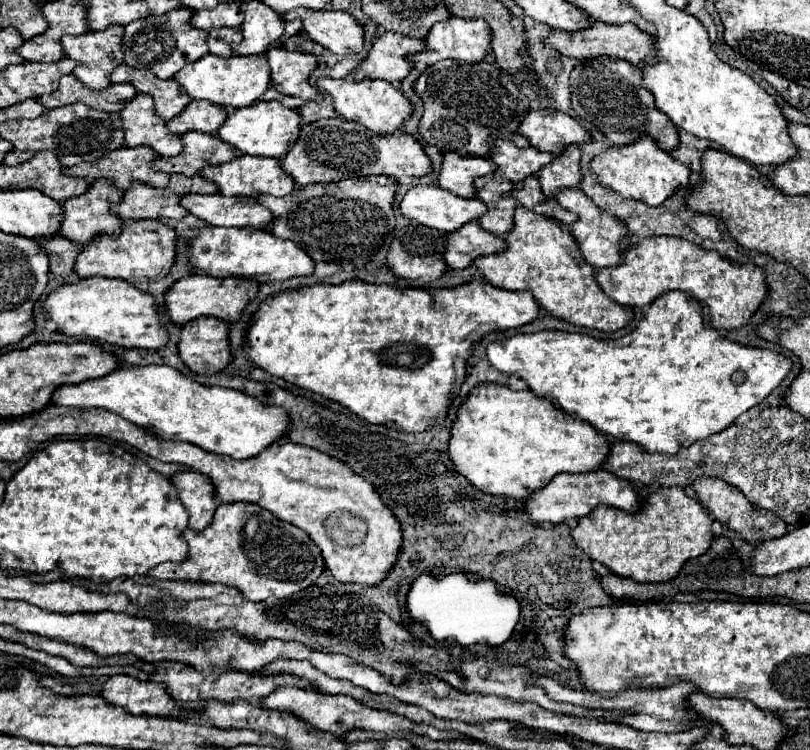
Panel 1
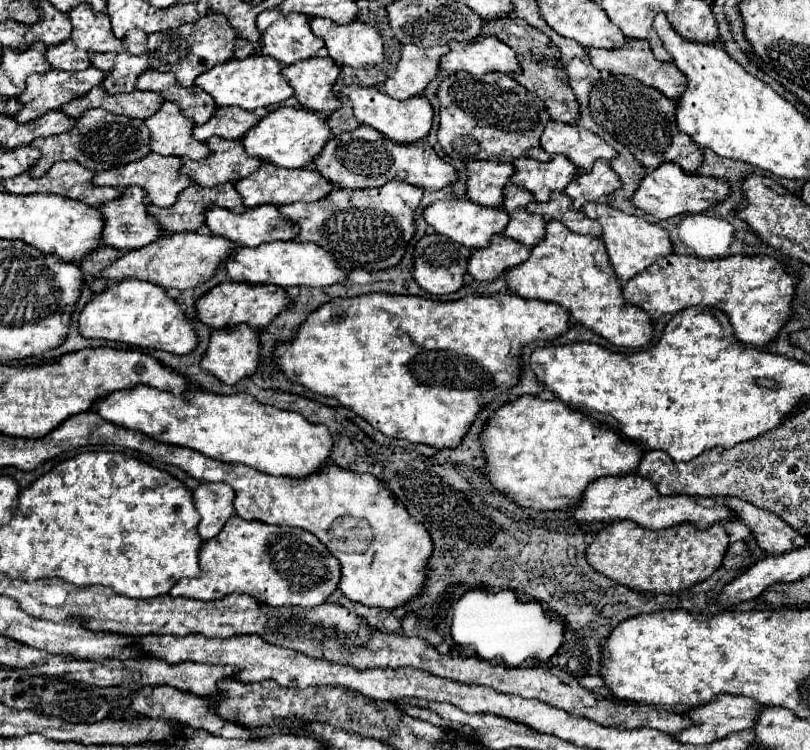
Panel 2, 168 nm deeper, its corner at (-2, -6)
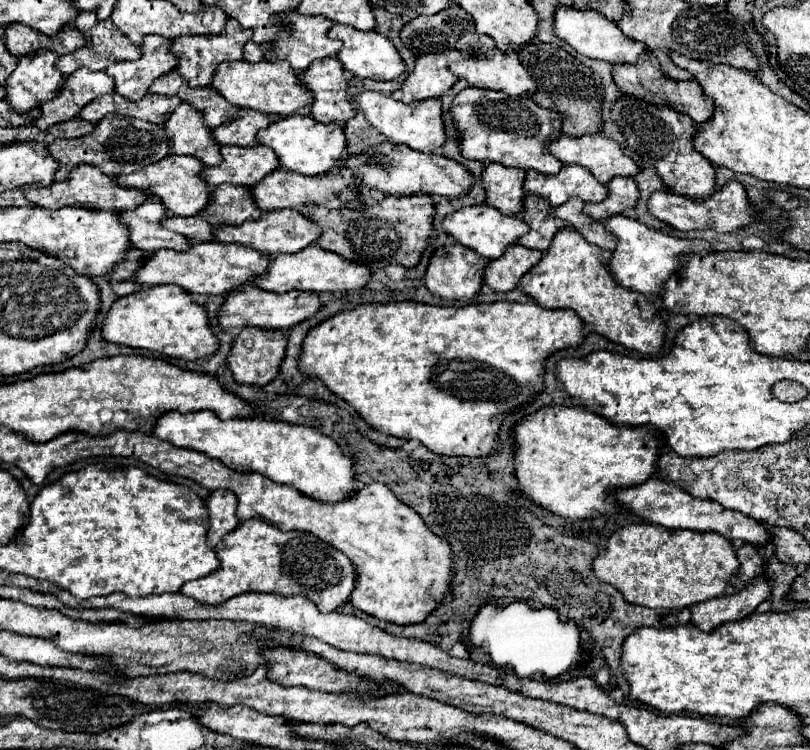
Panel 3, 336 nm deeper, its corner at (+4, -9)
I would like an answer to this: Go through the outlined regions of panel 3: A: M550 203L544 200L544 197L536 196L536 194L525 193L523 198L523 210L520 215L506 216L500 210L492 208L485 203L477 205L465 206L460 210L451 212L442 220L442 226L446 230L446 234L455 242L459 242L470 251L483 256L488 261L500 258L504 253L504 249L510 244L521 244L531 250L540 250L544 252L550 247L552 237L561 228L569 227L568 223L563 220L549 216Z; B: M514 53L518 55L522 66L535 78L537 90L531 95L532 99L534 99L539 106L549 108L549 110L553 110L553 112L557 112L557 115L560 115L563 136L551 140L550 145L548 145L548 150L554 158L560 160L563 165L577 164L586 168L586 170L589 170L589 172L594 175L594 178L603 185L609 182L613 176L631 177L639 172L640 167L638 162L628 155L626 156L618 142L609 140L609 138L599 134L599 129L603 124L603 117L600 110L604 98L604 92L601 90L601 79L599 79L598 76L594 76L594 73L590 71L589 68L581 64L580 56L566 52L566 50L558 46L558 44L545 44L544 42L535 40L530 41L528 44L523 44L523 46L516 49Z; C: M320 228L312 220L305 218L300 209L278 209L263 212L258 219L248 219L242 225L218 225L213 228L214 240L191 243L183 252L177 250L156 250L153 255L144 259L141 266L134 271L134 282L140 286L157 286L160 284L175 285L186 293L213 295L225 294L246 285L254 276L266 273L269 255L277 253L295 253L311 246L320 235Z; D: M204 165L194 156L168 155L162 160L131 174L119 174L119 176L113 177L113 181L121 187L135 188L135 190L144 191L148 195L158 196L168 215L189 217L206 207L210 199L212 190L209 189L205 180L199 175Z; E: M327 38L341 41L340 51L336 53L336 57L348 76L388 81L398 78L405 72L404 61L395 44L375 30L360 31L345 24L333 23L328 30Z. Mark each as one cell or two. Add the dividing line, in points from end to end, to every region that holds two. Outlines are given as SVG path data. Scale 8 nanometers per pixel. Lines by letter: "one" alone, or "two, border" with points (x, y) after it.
A: two, border (520, 215), (528, 229), (516, 240), (517, 242)
B: two, border (598, 133), (585, 133), (577, 136), (563, 135)
C: two, border (214, 240), (241, 243), (268, 255)
D: one
E: one

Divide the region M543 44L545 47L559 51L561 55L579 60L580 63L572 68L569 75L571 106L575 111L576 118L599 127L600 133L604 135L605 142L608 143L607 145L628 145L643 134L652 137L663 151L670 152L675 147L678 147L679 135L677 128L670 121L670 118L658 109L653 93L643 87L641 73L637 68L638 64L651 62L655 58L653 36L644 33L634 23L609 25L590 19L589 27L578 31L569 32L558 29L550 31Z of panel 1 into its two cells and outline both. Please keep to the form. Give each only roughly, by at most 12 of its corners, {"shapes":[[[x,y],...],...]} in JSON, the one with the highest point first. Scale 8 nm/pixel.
{"shapes":[[[589,20],[578,31],[550,31],[545,47],[574,60],[655,58],[653,36],[634,23]],[[624,59],[579,60],[576,118],[607,145],[649,135],[663,151],[677,128]]]}

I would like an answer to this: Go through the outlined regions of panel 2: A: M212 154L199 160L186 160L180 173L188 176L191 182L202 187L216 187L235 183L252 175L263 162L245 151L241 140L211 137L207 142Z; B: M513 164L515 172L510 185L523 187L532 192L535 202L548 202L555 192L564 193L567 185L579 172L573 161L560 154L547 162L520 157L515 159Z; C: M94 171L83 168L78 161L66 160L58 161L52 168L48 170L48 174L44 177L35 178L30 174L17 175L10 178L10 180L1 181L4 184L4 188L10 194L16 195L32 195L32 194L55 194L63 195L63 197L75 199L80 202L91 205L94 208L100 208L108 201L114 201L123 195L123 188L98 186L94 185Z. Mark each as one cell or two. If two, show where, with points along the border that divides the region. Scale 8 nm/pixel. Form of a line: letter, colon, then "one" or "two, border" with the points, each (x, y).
A: one
B: one
C: one

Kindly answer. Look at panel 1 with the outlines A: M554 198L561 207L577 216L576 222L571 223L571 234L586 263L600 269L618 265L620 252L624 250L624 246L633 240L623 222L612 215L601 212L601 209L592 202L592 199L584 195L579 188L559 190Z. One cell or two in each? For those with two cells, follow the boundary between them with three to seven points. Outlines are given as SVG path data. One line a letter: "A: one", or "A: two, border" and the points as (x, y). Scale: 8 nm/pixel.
A: one

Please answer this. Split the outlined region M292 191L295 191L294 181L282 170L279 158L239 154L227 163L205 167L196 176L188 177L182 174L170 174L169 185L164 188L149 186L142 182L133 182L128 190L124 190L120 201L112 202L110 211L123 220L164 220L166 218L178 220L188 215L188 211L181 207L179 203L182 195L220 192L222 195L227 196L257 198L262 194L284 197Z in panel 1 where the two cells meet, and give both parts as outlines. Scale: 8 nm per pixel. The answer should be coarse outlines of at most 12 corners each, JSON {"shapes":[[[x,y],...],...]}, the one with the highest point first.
{"shapes":[[[239,154],[200,176],[227,196],[295,191],[279,158]],[[170,174],[164,188],[133,182],[110,211],[123,220],[178,220],[182,195],[213,194],[200,174]]]}

